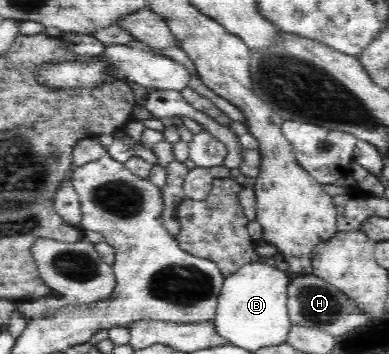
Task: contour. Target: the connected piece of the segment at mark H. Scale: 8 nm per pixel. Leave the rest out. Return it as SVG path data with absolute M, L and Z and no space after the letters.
M314 274L300 275L289 283L287 312L293 326L316 327L334 338L354 334L355 328L366 326L370 320L344 292Z

